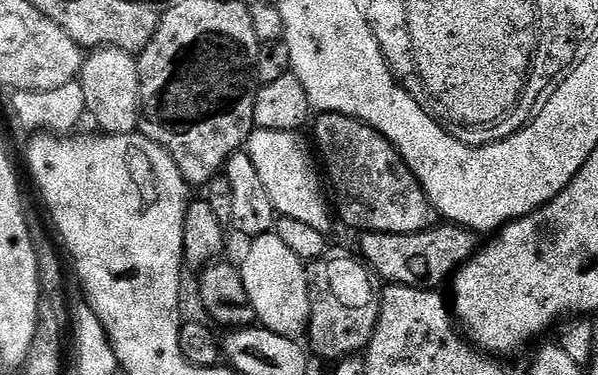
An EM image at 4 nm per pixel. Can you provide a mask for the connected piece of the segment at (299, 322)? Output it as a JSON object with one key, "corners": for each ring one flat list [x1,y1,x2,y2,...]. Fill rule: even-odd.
{"corners":[[274,233,260,235,259,238,250,240,251,248,241,262,245,293,249,293,249,301,255,310,256,320,267,330,277,333,281,337,298,340,306,332,308,323,311,322,311,306,309,305,309,289,307,288,307,268,304,260,297,257]]}

